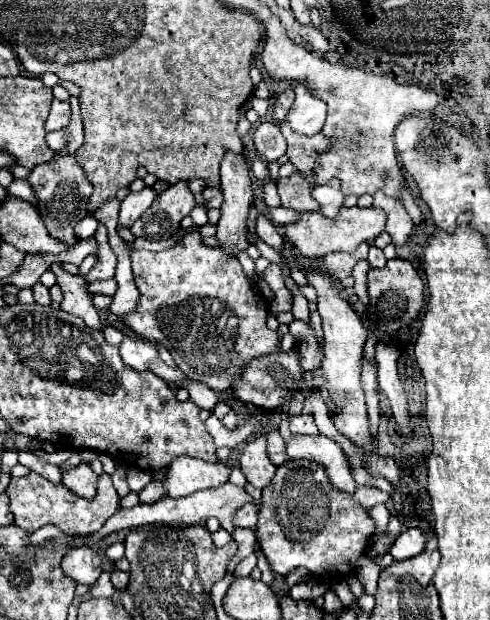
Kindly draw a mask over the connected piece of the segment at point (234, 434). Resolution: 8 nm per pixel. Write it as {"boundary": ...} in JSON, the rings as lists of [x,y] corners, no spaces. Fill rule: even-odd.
{"boundary":[[[213,413],[211,417],[205,421],[205,427],[209,429],[209,435],[213,435],[215,447],[229,447],[229,449],[237,449],[239,445],[247,443],[261,427],[261,419],[253,417],[253,423],[245,423],[241,427],[235,429],[227,429]]]}

